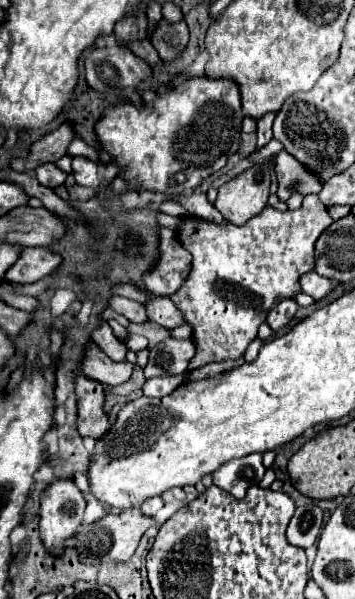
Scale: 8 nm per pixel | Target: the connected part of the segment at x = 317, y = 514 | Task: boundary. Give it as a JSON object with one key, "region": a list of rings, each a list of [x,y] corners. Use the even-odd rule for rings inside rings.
{"region":[[[314,504],[300,506],[300,508],[296,508],[296,512],[288,524],[286,538],[294,546],[302,546],[302,548],[314,546],[320,536],[320,526],[322,526],[322,508],[318,508]]]}

